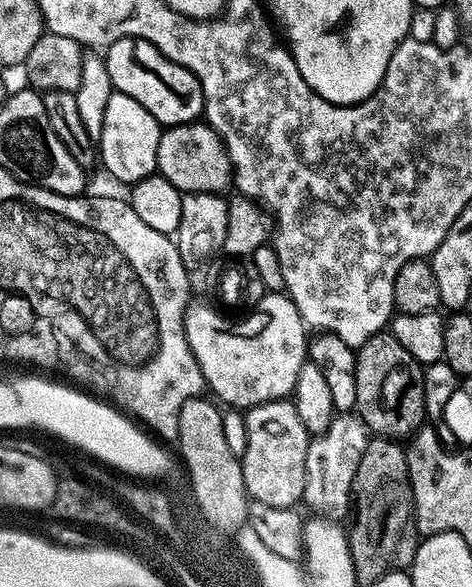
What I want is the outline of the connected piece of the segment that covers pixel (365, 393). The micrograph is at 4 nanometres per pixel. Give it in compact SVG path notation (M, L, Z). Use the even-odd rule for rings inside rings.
M389 331L373 334L357 349L355 413L377 437L409 439L426 419L423 365Z

